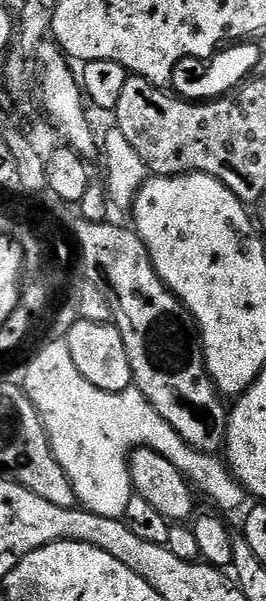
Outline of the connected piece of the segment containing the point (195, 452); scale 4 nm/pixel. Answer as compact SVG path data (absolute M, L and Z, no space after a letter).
M49 340L47 344L48 345L42 346L41 349L37 351L36 358L29 363L28 370L25 371L24 378L22 378L22 384L26 395L32 400L37 411L40 412L44 430L48 433L50 447L62 467L62 471L66 471L66 475L72 484L72 490L76 492L77 502L79 502L83 508L88 509L91 513L97 513L98 515L123 518L124 512L126 511L126 503L130 503L130 499L134 496L132 476L128 470L128 456L130 456L132 450L141 447L154 449L162 455L166 455L166 459L170 459L170 463L174 463L174 467L178 467L178 471L182 471L189 482L192 482L195 486L199 487L199 485L202 485L204 487L205 495L210 497L222 509L220 511L223 514L229 515L228 513L234 512L235 509L241 508L240 510L243 510L245 508L244 500L249 500L250 494L248 490L245 489L243 483L232 473L232 468L228 466L227 460L221 459L219 456L211 453L203 453L201 449L195 449L178 431L174 431L174 427L170 427L170 423L166 423L166 419L162 419L162 415L158 415L158 411L154 411L154 407L141 395L139 389L133 387L131 389L124 389L120 393L111 393L110 391L102 391L102 387L94 387L94 383L90 383L90 379L86 379L82 375L82 371L78 371L78 367L74 367L74 359L70 359L70 347L68 346L67 340Z

